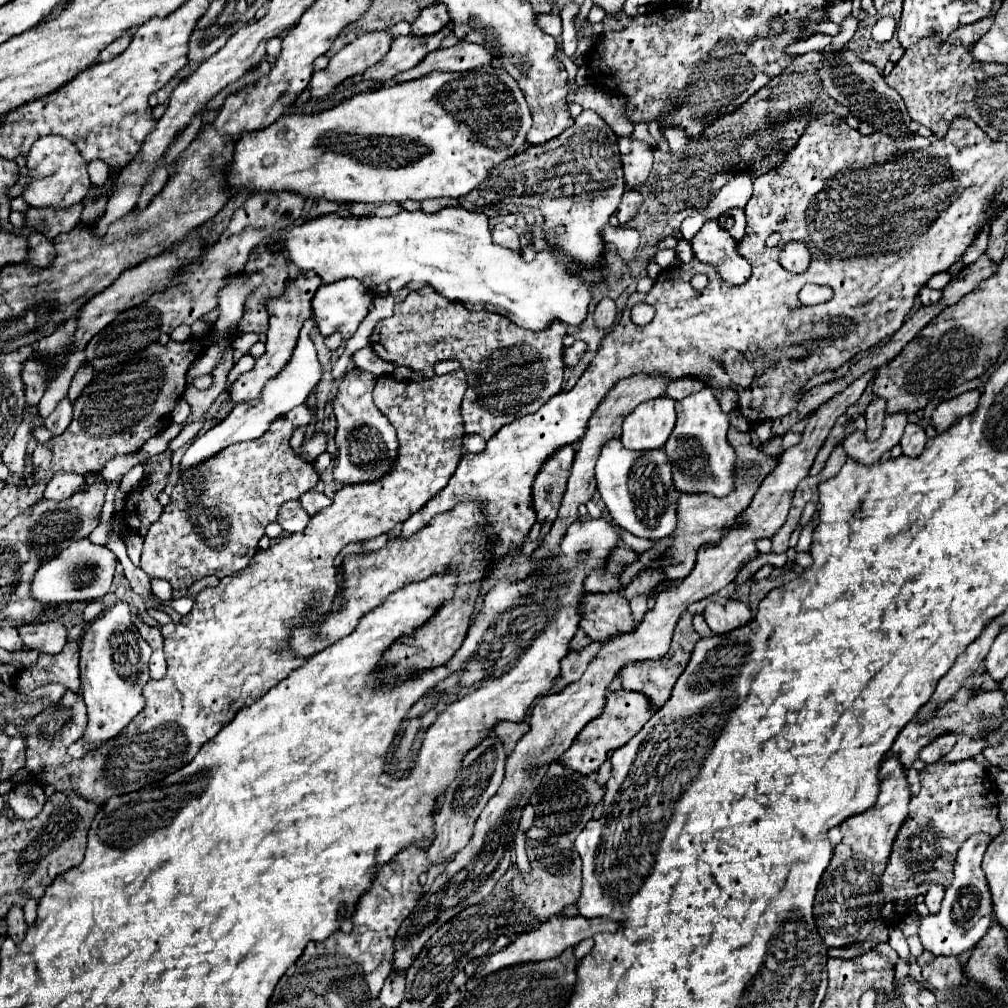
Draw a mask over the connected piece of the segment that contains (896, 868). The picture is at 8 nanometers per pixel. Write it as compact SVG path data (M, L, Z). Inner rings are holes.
M964 759L956 763L938 761L932 765L926 765L920 771L920 781L922 781L922 789L910 799L910 813L896 835L890 861L880 877L880 883L882 883L880 889L884 893L884 899L894 901L896 903L894 911L898 913L904 913L904 909L900 907L906 901L914 901L918 895L926 895L930 883L940 883L944 887L952 883L952 867L956 861L956 851L962 847L962 843L970 835L982 831L982 833L988 833L990 837L996 837L1002 831L1002 826L998 821L998 801L982 799L992 793L992 783L990 783L988 773L984 771L984 765L978 765L972 759Z

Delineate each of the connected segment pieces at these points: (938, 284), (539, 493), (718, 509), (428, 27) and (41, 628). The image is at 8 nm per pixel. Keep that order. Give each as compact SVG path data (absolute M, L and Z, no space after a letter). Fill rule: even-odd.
M940 272L929 279L927 286L932 289L942 290L951 279L952 277L948 272Z
M564 445L558 453L546 459L546 465L534 477L532 505L536 511L536 521L552 523L558 515L562 495L566 491L566 481L570 477L570 467L574 461L574 447Z
M730 427L728 441L734 445L734 449L738 453L738 459L736 459L736 475L738 475L736 487L724 499L716 499L712 495L706 495L706 493L702 493L702 495L680 495L680 499L678 499L678 525L676 525L676 529L672 533L672 545L666 547L660 553L660 557L654 559L650 563L650 567L648 567L648 569L656 569L656 571L664 573L666 581L680 581L680 579L684 579L692 571L692 567L696 563L698 547L704 545L704 543L716 543L722 537L726 525L728 527L734 525L736 517L750 505L750 501L752 501L758 485L762 483L762 479L776 465L774 463L776 457L764 455L760 449L750 445L748 433L740 433L734 427Z
M434 3L428 5L426 9L422 9L420 17L412 23L412 33L414 35L432 35L436 31L442 29L442 25L446 25L450 21L448 9L442 3Z
M58 621L46 623L24 623L18 633L26 649L36 649L40 653L60 653L66 645L66 627Z

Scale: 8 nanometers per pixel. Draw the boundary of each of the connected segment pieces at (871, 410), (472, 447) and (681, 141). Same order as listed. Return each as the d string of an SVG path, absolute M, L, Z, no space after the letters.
M876 397L866 409L866 421L868 421L866 439L868 441L876 441L880 437L884 415L886 415L886 401L882 397Z
M466 435L462 439L462 449L466 453L480 453L484 449L484 445L486 445L486 441L482 437L478 437L478 435Z
M662 127L662 133L664 133L664 137L668 139L672 153L686 151L686 145L688 145L690 139L684 135L682 129L678 129L678 127Z

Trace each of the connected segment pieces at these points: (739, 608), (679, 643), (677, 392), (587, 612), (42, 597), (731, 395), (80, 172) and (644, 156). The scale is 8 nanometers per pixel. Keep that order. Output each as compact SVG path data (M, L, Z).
M720 595L710 597L702 615L712 633L728 633L750 621L750 609L742 601Z
M686 611L682 613L676 629L674 629L674 637L672 637L672 645L670 645L670 651L666 653L666 657L658 659L658 661L632 661L630 665L626 665L626 669L622 669L622 673L618 673L620 681L622 681L622 687L628 689L628 691L638 691L642 695L648 697L648 701L654 705L654 707L660 707L668 701L670 697L670 691L676 683L676 679L680 677L680 673L684 671L688 659L690 659L690 653L694 649L694 643L698 641L698 633L696 629L692 627L692 615Z
M680 377L678 381L670 381L668 389L666 389L666 397L672 397L676 401L688 397L690 393L696 393L698 389L704 389L706 385L702 385L702 381L698 381L698 377Z
M622 591L610 595L586 593L578 605L578 613L580 627L592 641L602 641L616 633L630 633L634 629L630 605Z
M78 539L78 541L72 541L66 551L58 557L52 557L50 561L44 561L44 565L38 567L38 573L34 575L34 581L32 581L32 597L36 601L44 601L44 603L50 603L50 605L56 605L56 603L68 603L68 601L90 601L90 599L100 599L102 595L98 595L100 591L90 591L90 589L96 589L96 583L102 583L102 581L110 581L112 585L112 577L114 577L114 559L112 559L112 551L104 545L94 545L90 539Z
M712 389L712 391L714 391L714 397L718 399L724 413L738 407L738 393L736 391L732 391L732 389Z
M46 135L34 141L30 153L26 155L26 169L30 183L24 185L20 197L32 207L70 207L82 201L90 189L86 161L72 141L62 135Z
M630 137L618 139L626 189L636 189L646 183L652 169L652 147Z

